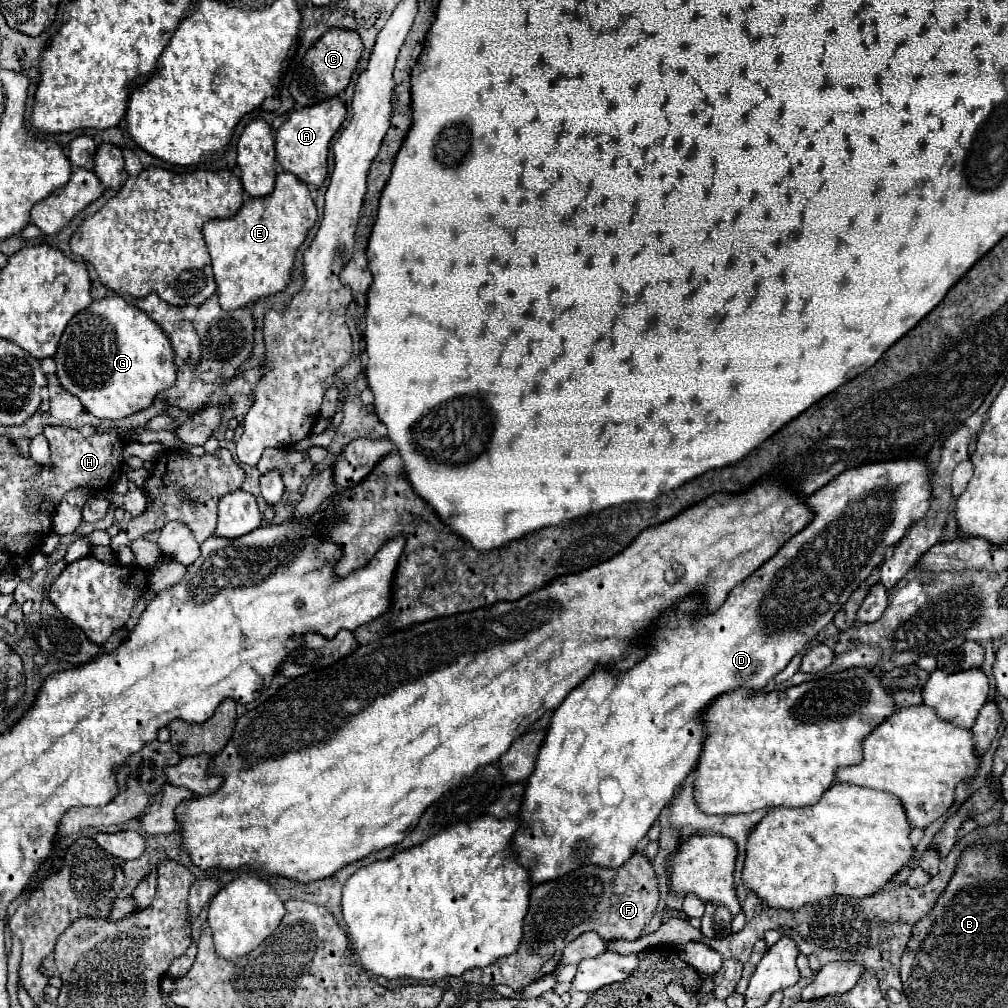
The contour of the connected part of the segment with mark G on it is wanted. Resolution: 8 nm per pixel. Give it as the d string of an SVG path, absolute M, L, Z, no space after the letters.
M118 294L94 300L86 310L78 312L70 320L60 338L60 346L54 360L58 364L56 376L60 384L82 402L86 412L96 418L118 420L138 410L144 410L152 404L158 392L166 390L176 380L174 350L162 328L154 320L150 320L150 316L146 316L140 308L128 304Z

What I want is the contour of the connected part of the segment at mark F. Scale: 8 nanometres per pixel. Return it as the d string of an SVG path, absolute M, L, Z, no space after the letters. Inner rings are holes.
M634 854L618 870L582 866L568 876L538 884L530 890L530 908L524 918L524 936L518 950L498 964L490 964L482 972L466 972L462 976L468 984L506 984L512 990L522 990L534 980L548 976L562 960L568 942L584 932L596 932L606 942L636 940L642 928L650 922L658 906L658 886L650 860Z

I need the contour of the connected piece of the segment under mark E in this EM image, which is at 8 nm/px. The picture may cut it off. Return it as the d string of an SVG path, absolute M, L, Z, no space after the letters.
M278 172L276 186L268 196L248 198L232 218L206 222L202 234L212 258L222 308L236 310L280 292L290 280L294 254L314 226L316 216L308 186L288 172Z

